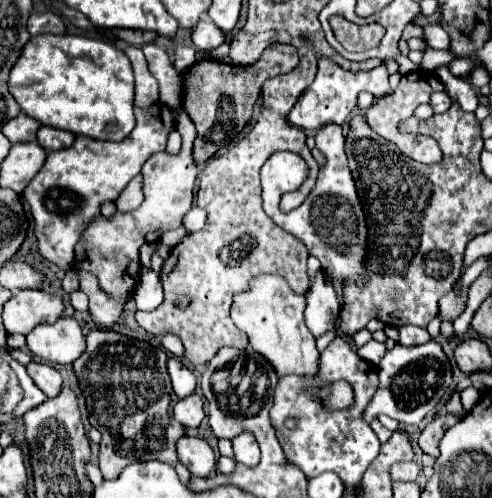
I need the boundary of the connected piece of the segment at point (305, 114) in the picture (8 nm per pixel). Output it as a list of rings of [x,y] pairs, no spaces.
[[[322,56],[318,60],[318,72],[316,72],[314,82],[308,86],[308,90],[298,98],[296,106],[290,110],[288,122],[292,126],[304,128],[304,130],[318,130],[318,128],[322,128],[328,122],[342,124],[348,118],[348,114],[352,112],[352,108],[356,106],[356,98],[358,98],[358,94],[362,90],[370,92],[376,98],[380,98],[380,96],[390,92],[388,76],[390,74],[388,74],[384,64],[380,64],[374,70],[368,70],[368,72],[352,72],[352,70],[340,68],[336,62],[332,62],[330,58]]]

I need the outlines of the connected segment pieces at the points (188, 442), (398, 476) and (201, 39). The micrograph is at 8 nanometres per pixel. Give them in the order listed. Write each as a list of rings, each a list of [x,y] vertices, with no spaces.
[[[182,436],[178,440],[178,458],[192,476],[208,476],[216,464],[214,452],[202,438]]]
[[[400,462],[390,466],[390,478],[392,480],[402,480],[402,482],[412,482],[418,476],[418,466],[414,462]]]
[[[200,20],[200,24],[194,28],[192,40],[194,40],[194,44],[196,44],[198,50],[210,52],[210,50],[218,48],[220,44],[224,44],[226,34],[224,34],[214,22],[210,22],[210,20]]]

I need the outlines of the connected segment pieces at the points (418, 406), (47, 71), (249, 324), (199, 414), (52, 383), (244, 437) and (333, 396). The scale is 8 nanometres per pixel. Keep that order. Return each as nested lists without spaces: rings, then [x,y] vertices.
[[[436,340],[420,346],[400,346],[396,344],[382,358],[380,386],[372,404],[366,408],[366,420],[372,422],[378,414],[390,414],[394,420],[406,426],[420,424],[422,418],[446,398],[446,390],[452,386],[452,364]]]
[[[76,34],[32,36],[10,72],[8,88],[22,110],[44,124],[38,132],[38,144],[46,152],[72,146],[74,134],[96,140],[124,140],[134,128],[130,60],[114,44],[98,38]]]
[[[260,274],[250,280],[244,292],[234,296],[232,320],[240,330],[244,330],[250,346],[264,358],[268,358],[270,364],[274,364],[278,376],[314,376],[320,352],[316,348],[316,338],[304,324],[304,308],[306,296],[292,292],[282,276]]]
[[[192,394],[188,398],[178,400],[178,404],[174,406],[174,416],[180,424],[190,426],[190,428],[198,428],[200,422],[204,420],[204,404],[202,398],[198,394]]]
[[[30,362],[26,368],[28,368],[28,374],[34,380],[34,384],[48,398],[54,398],[62,390],[62,376],[56,368],[52,368],[48,364],[40,364],[40,362]]]
[[[242,432],[232,442],[234,442],[234,460],[238,464],[244,464],[248,468],[258,466],[258,462],[260,462],[260,448],[256,444],[256,438],[250,432]]]
[[[340,382],[340,384],[332,384],[328,388],[324,388],[322,392],[324,404],[332,410],[340,410],[340,408],[348,408],[348,404],[352,404],[352,390],[348,388],[348,384]]]

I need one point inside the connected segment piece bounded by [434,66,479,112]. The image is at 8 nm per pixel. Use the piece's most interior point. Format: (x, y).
(458, 89)

